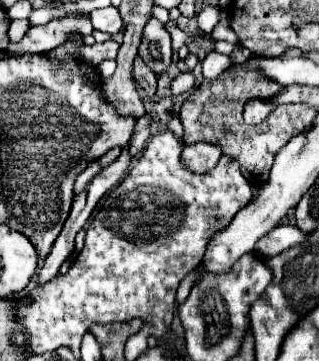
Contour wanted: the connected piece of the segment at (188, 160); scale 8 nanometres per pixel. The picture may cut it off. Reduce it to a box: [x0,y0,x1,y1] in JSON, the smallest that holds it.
[180,143,222,173]

